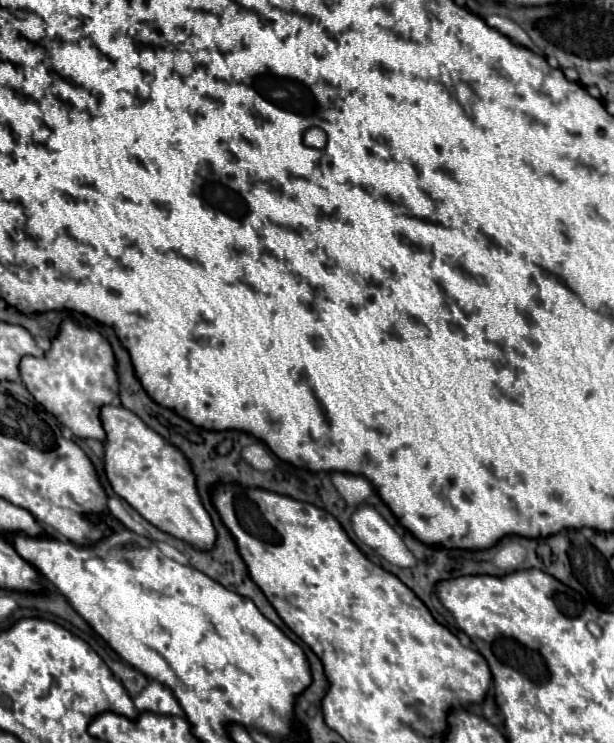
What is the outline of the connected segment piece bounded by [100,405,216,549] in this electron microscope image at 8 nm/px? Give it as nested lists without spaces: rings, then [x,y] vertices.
[[[122,405],[100,407],[100,421],[106,431],[106,477],[114,493],[126,499],[146,521],[150,521],[160,531],[188,541],[196,549],[210,549],[214,545],[216,531],[198,497],[194,475],[186,457]]]

